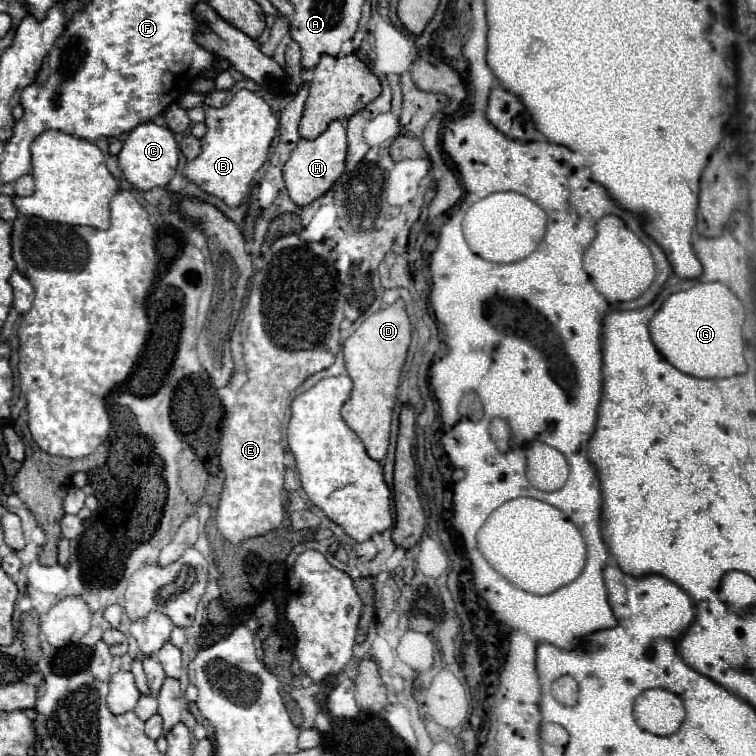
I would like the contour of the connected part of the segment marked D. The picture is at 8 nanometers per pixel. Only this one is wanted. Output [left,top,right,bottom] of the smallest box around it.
[341,299,411,461]

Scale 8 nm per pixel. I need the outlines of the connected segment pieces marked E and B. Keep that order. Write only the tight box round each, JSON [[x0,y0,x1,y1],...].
[[217,235,347,543],[183,89,277,207]]

